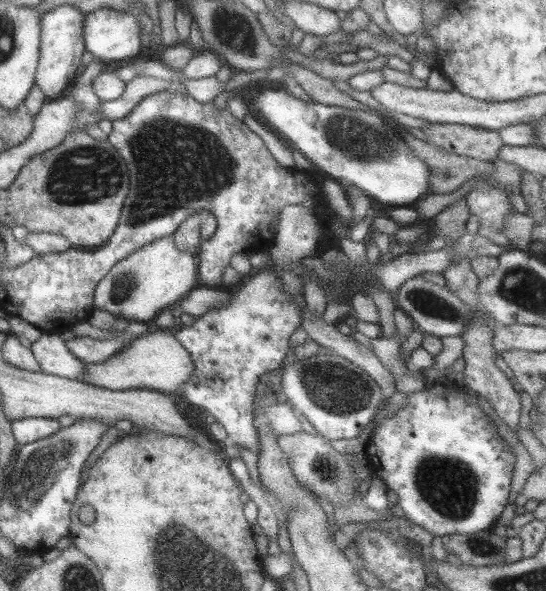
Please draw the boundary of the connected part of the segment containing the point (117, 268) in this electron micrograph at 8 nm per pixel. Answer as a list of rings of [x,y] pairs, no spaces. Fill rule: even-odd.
[[[173,237],[155,239],[116,262],[96,284],[92,309],[110,311],[114,317],[150,321],[168,307],[176,306],[196,284],[196,251],[175,248]]]

